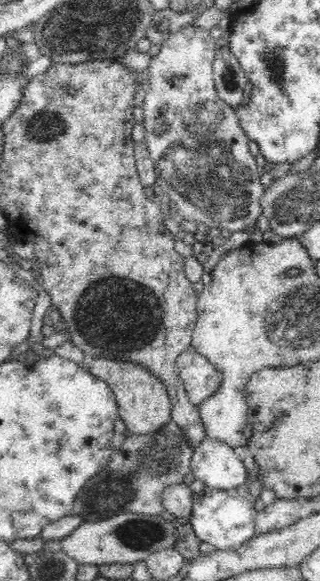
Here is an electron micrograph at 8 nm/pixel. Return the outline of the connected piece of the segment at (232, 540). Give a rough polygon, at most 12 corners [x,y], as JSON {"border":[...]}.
{"border":[[246,486],[206,487],[192,498],[191,522],[216,550],[256,533]]}

